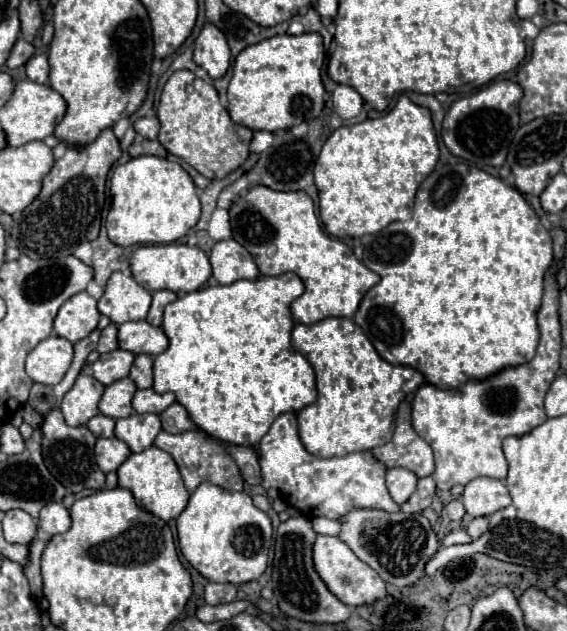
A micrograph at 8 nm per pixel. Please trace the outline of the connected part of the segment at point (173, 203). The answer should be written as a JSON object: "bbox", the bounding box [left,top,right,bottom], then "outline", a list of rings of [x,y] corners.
{"bbox":[107,155,201,245],"outline":[[[141,155],[125,165],[117,165],[111,177],[113,223],[107,227],[109,239],[115,245],[155,245],[173,243],[195,227],[201,215],[197,187],[191,175],[173,161]]]}

